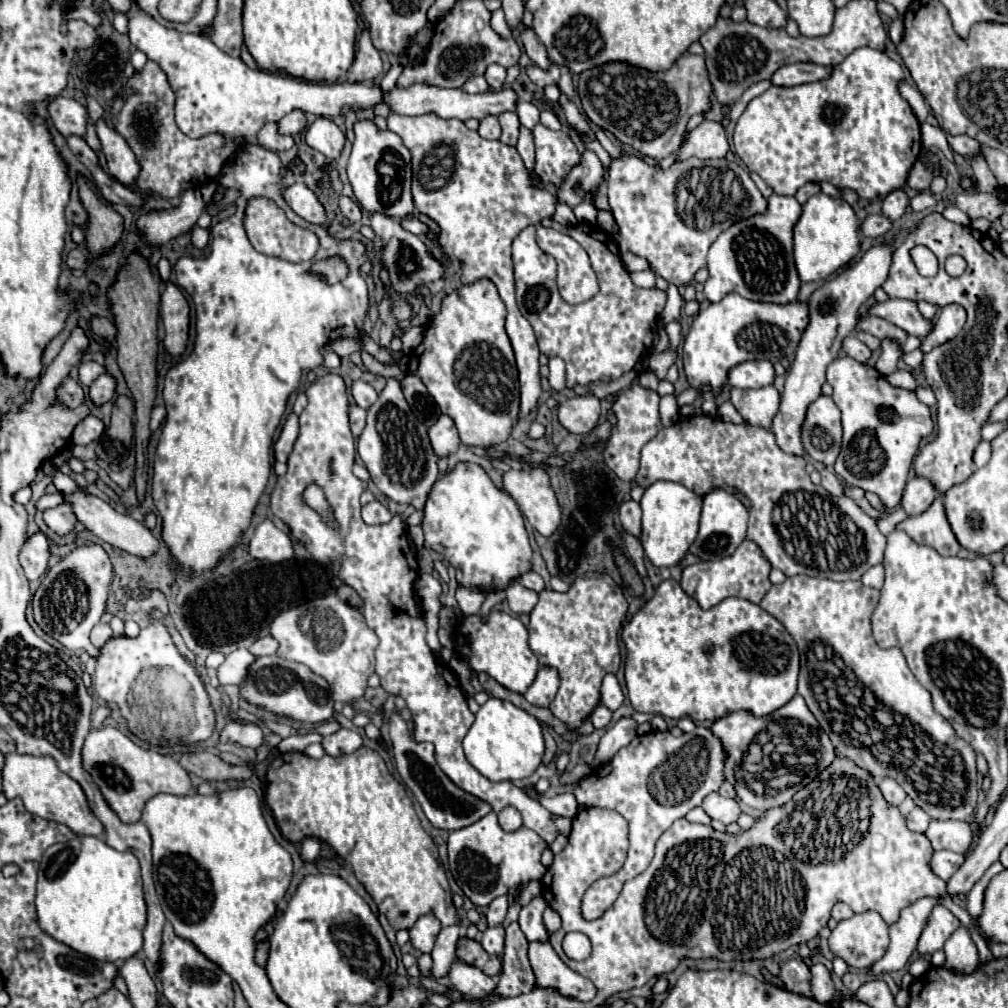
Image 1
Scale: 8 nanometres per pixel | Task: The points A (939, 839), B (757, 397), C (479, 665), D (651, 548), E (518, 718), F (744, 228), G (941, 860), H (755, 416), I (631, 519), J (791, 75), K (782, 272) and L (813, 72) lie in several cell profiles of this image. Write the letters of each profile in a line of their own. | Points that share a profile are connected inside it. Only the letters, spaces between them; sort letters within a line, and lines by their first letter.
A
B H
C
D
E
F K
G
I
J L

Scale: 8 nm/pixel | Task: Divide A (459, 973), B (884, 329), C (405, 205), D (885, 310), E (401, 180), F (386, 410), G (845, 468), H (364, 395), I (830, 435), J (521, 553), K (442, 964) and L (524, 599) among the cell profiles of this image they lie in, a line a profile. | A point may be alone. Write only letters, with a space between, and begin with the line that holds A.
A
B
C E
D
F
G
H
I
J
K
L

